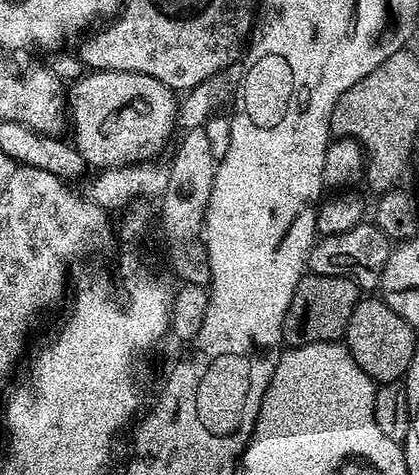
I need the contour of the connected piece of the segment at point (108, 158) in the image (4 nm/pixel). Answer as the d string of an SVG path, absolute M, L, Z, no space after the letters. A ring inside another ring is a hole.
M127 71L86 72L67 89L67 117L71 122L71 129L73 125L71 144L86 164L97 171L152 161L158 156L156 153L164 151L169 136L178 124L178 102L178 94L159 83L159 79L151 79L151 75Z

